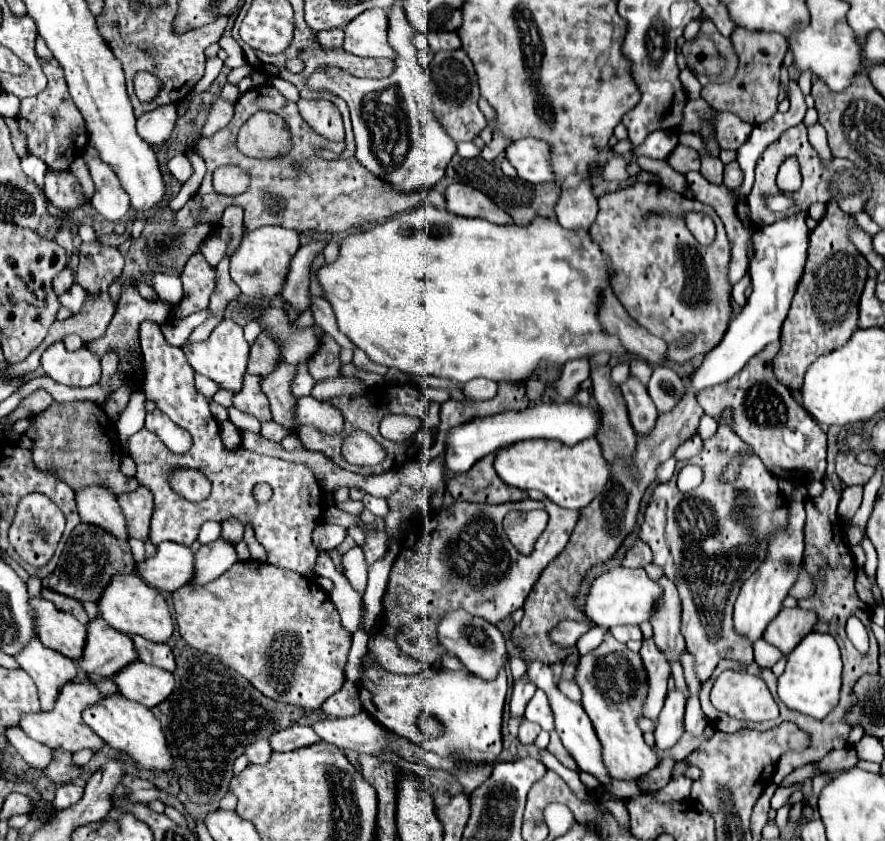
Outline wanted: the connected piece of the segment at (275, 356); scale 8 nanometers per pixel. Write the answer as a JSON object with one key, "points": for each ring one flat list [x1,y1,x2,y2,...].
{"points":[[260,335,256,343,250,347,250,359,248,359,248,373,252,375,268,375,272,373,280,363,280,351,278,345,268,339,266,335]]}

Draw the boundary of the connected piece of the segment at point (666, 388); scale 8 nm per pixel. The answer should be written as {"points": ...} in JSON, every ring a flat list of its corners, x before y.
{"points":[[658,365,652,369,652,377,648,383,648,395,652,397,658,413,668,413,676,407,676,403,684,395,682,379,668,365]]}

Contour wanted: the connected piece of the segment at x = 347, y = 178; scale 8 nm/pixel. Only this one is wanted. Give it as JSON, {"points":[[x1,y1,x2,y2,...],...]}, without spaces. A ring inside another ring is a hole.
{"points":[[262,85,246,91,238,103,234,119,224,127,222,131,214,133,210,139,196,139,196,153,206,163,206,175,196,191,202,199,200,217,198,223,212,223,218,225,222,219,222,211,228,205,242,205,246,211,244,217,244,235,264,227,264,225,282,225,286,229,294,231,334,231,344,233,350,227,358,227,364,223,382,223,398,213,404,213,426,199,426,191,414,191,414,193,394,193,392,187,378,177,374,177,370,171,366,171,356,159,322,159,316,155,316,149,328,149,328,151,342,151,342,143,332,143,320,135,316,135,308,123,300,117,296,103,286,101,272,85],[256,111,278,111,278,115,286,121,290,133,292,133,292,149,284,157,276,159,252,159,242,155,236,149,236,135,244,121,248,121],[220,165,238,165,244,169,250,177,250,185,242,195,226,197,214,191,212,187,212,171]]}

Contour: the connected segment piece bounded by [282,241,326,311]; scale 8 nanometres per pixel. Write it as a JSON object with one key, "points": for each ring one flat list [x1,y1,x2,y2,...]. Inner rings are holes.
{"points":[[310,241,298,249,290,263,290,273,286,277,282,297,298,311,308,309,310,305,310,265,314,257,324,251,324,247,326,241]]}

